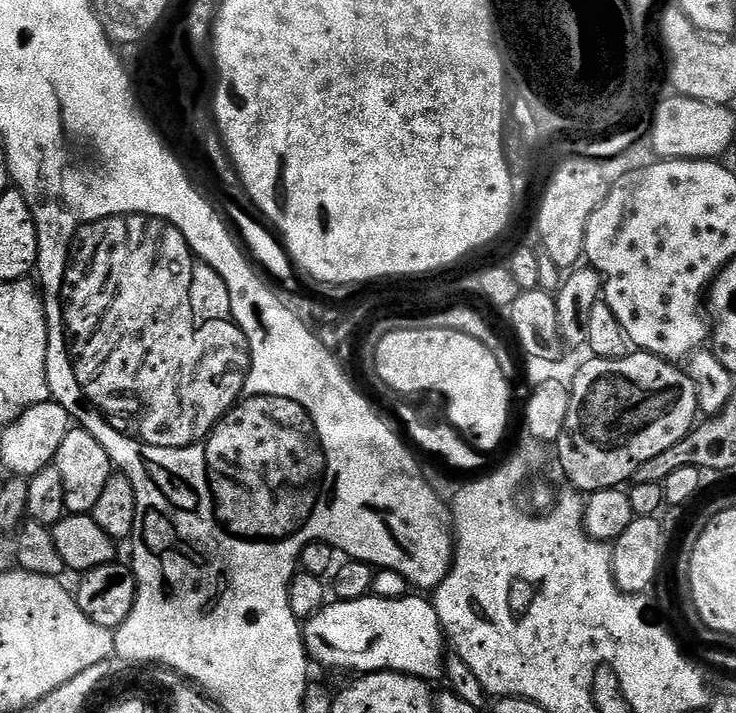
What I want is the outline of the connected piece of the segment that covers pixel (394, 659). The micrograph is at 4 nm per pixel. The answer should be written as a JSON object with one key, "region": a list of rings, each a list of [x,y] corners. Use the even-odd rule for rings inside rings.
{"region":[[[409,594],[400,600],[387,600],[381,596],[367,595],[357,600],[336,600],[325,603],[320,611],[303,621],[304,646],[309,657],[328,668],[353,668],[356,674],[369,672],[405,672],[425,682],[433,682],[445,675],[446,637],[431,599],[420,594]]]}

